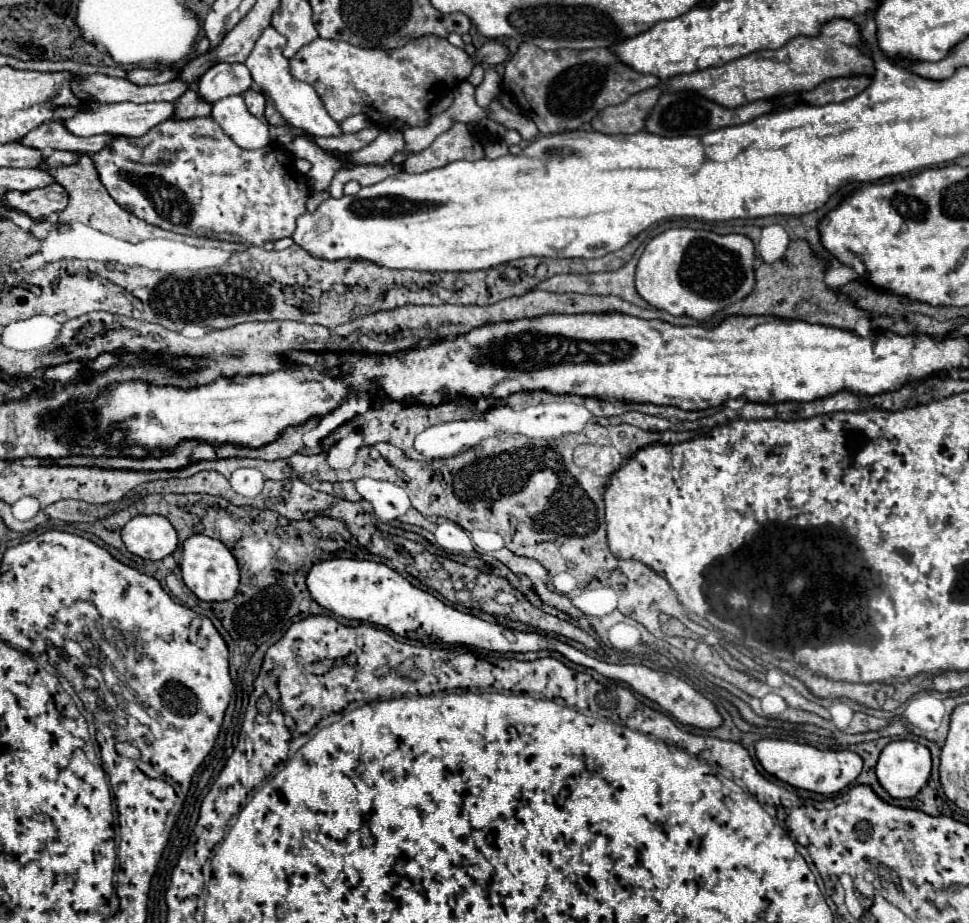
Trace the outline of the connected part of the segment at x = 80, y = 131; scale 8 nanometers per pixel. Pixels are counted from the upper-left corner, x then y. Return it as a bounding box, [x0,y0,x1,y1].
[63,101,177,137]

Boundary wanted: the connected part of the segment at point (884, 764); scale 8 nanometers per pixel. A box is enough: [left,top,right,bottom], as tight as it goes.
[877,741,931,799]

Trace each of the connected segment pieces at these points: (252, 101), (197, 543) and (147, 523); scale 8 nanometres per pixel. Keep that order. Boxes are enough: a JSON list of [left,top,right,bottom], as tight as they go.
[[243,89,267,119],[181,535,239,601],[121,515,177,561]]

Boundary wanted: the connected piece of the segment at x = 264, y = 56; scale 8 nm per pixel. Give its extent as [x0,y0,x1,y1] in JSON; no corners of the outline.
[245,27,341,137]

